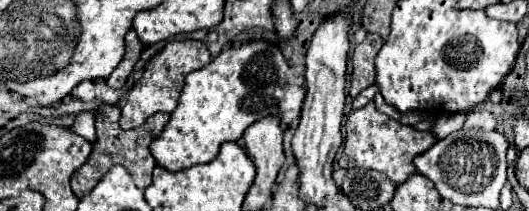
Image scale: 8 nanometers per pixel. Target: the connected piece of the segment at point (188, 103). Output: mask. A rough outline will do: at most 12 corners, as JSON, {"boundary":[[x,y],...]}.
{"boundary":[[253,39],[187,75],[151,143],[165,169],[213,161],[277,115],[299,119],[279,45]]}

